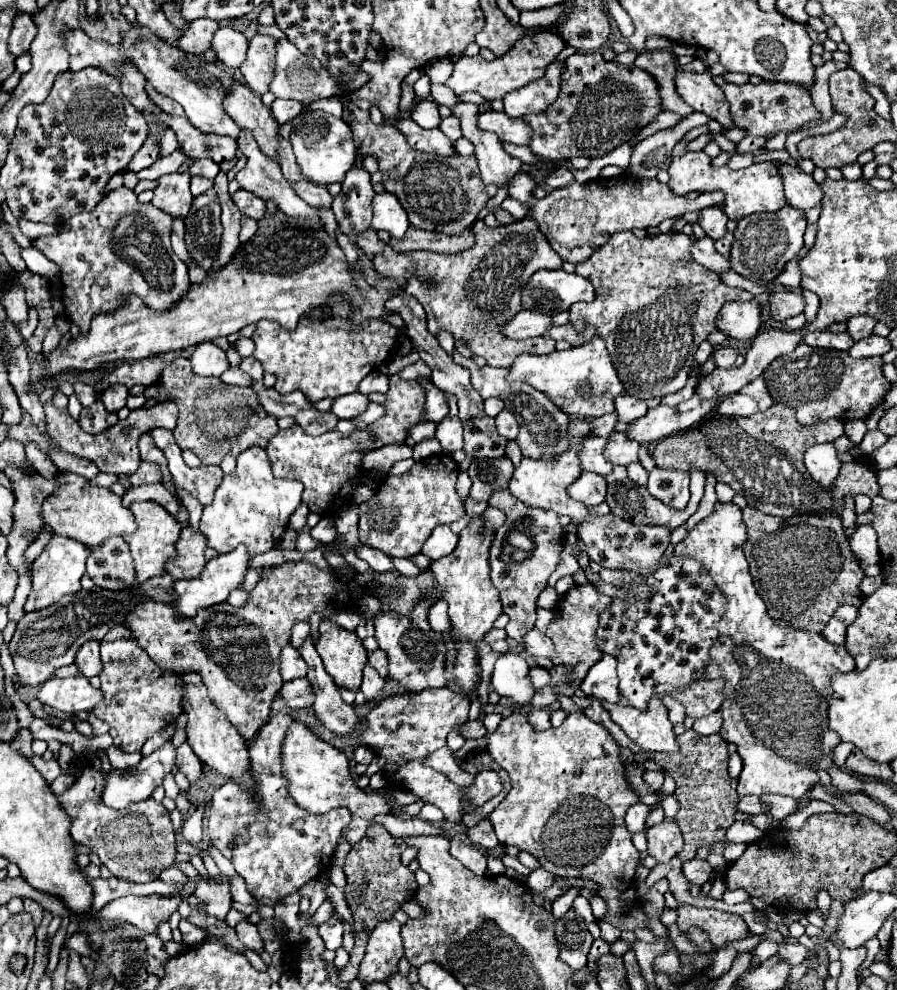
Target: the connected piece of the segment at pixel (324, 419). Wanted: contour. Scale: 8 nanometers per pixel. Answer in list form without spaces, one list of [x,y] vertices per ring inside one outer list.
[[[253,357],[243,359],[241,361],[241,369],[253,379],[251,389],[255,391],[259,405],[269,415],[273,415],[277,419],[281,419],[281,417],[293,417],[295,423],[307,435],[323,435],[325,431],[335,429],[335,425],[337,425],[339,419],[331,411],[327,411],[327,413],[317,411],[315,405],[309,403],[301,391],[293,391],[293,393],[281,395],[281,393],[277,393],[273,389],[267,389],[263,385],[261,377],[259,377],[259,375],[263,375],[263,367],[261,367],[261,363],[257,363],[257,359],[253,359]]]

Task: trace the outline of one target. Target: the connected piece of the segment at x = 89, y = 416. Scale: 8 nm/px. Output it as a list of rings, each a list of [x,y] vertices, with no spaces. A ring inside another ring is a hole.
[[[95,401],[89,409],[83,411],[79,425],[83,431],[87,433],[99,433],[99,431],[107,431],[109,427],[113,427],[117,423],[117,413],[109,413],[105,411],[101,401]]]

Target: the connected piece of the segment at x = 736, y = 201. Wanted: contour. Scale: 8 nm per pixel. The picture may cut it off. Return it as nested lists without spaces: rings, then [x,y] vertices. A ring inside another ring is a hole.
[[[687,151],[683,157],[673,157],[669,165],[669,189],[673,195],[687,195],[691,191],[725,191],[725,215],[729,219],[741,219],[751,213],[777,211],[787,205],[783,195],[783,179],[773,163],[751,165],[741,171],[727,167],[713,169],[711,157],[705,151]]]

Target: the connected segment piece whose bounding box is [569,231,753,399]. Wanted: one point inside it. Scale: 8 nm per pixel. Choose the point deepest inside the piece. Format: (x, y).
(653, 305)

